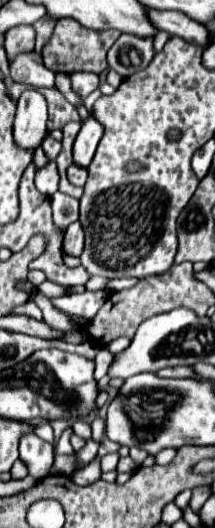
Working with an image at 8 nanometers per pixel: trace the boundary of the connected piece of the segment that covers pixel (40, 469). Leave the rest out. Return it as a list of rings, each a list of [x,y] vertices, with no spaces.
[[[25,434],[19,442],[19,458],[29,466],[29,474],[37,480],[45,478],[53,464],[53,446],[35,434]]]

